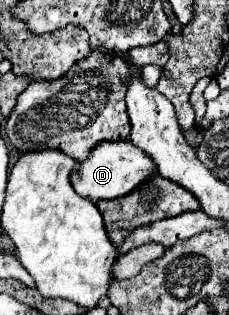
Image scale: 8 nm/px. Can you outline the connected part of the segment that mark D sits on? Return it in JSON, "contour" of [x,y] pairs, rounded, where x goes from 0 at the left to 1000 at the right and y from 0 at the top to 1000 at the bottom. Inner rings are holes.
{"contour":[[[559,441],[541,448],[445,448],[419,467],[402,467],[393,492],[367,511],[341,511],[341,537],[314,549],[314,594],[341,619],[437,638],[437,632],[507,632],[541,613],[568,613],[594,587],[629,581],[672,549],[681,524],[655,511],[655,498],[629,492],[629,479],[594,473]]]}

